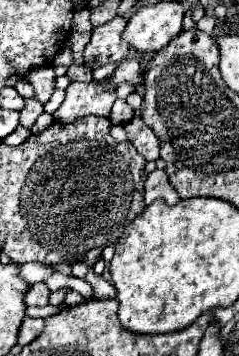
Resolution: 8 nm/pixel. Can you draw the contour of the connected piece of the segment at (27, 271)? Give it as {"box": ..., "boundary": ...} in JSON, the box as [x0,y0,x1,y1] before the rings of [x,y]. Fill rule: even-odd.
{"box":[20,263,52,285],"boundary":[[[24,263],[24,265],[20,265],[20,277],[28,285],[44,283],[50,273],[52,273],[52,267],[46,267],[46,265],[38,265],[38,263]]]}

